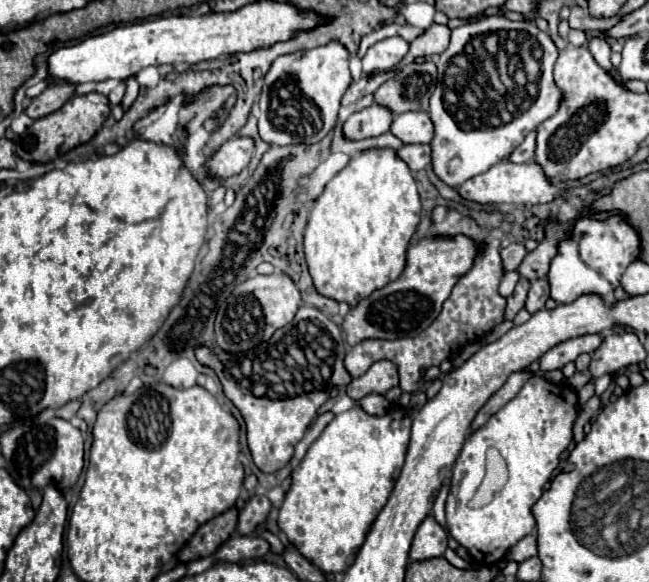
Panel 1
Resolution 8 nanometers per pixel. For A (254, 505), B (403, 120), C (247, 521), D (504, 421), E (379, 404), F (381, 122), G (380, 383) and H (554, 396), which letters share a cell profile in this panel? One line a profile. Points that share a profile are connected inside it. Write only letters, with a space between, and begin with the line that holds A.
A C
B
D H
E
F
G

